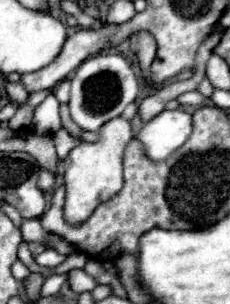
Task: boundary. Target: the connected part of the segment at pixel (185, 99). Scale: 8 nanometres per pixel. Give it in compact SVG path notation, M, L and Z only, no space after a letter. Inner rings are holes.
M190 91L190 93L184 93L178 101L180 101L184 107L186 107L186 105L190 105L190 107L202 107L202 105L208 101L208 97L204 97L200 91Z

